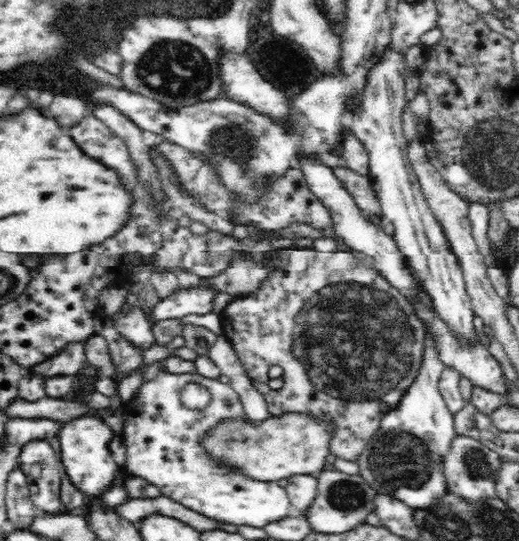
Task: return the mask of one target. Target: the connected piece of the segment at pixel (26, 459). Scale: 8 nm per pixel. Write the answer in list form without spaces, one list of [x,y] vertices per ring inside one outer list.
[[[31,440],[21,446],[16,468],[25,473],[30,499],[43,514],[67,512],[60,499],[61,476],[57,454],[47,440]]]

